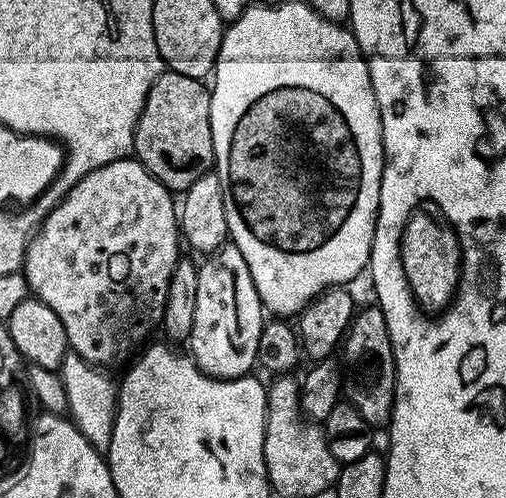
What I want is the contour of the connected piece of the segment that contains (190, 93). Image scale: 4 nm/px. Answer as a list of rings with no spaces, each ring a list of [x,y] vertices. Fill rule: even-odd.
[[[167,69],[150,85],[134,133],[135,158],[162,186],[173,193],[184,193],[204,174],[213,170],[214,141],[210,133],[212,92],[201,80]]]

